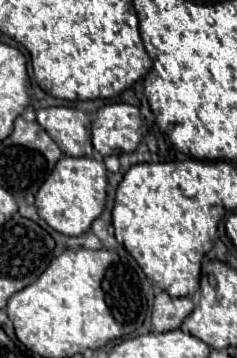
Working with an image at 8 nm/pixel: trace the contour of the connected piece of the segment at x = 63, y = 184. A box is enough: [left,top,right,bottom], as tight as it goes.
[35,157,106,235]

